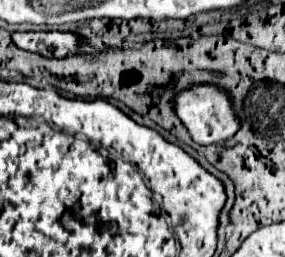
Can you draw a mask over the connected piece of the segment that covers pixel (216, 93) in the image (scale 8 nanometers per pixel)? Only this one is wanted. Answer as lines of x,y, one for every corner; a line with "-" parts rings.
197,85
187,91
181,91
175,97
175,113
191,133
193,141
199,145
211,145
211,143
221,143
233,137
239,129
239,119
235,117
231,109
231,99
225,91
219,87
207,87
207,85

